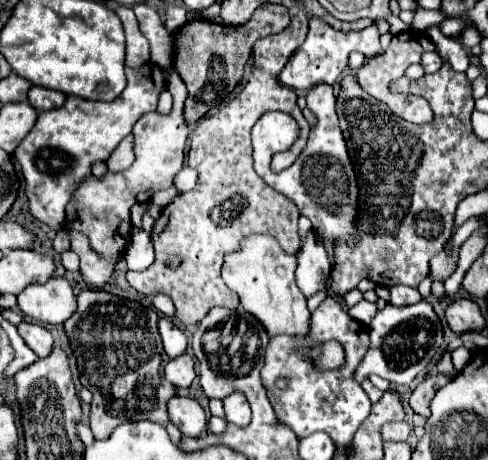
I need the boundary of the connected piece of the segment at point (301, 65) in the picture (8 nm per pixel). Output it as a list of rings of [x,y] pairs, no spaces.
[[[313,16],[309,20],[309,32],[307,32],[305,42],[299,46],[299,50],[289,58],[287,66],[281,70],[279,82],[283,86],[295,88],[295,90],[309,90],[309,88],[313,88],[319,82],[333,84],[339,78],[339,74],[343,72],[343,68],[347,66],[347,58],[349,58],[349,54],[353,50],[361,52],[367,58],[371,58],[371,56],[381,52],[379,36],[381,34],[379,34],[375,24],[371,24],[365,30],[359,30],[359,32],[343,32],[343,30],[331,28],[327,22],[323,22],[321,18]]]

